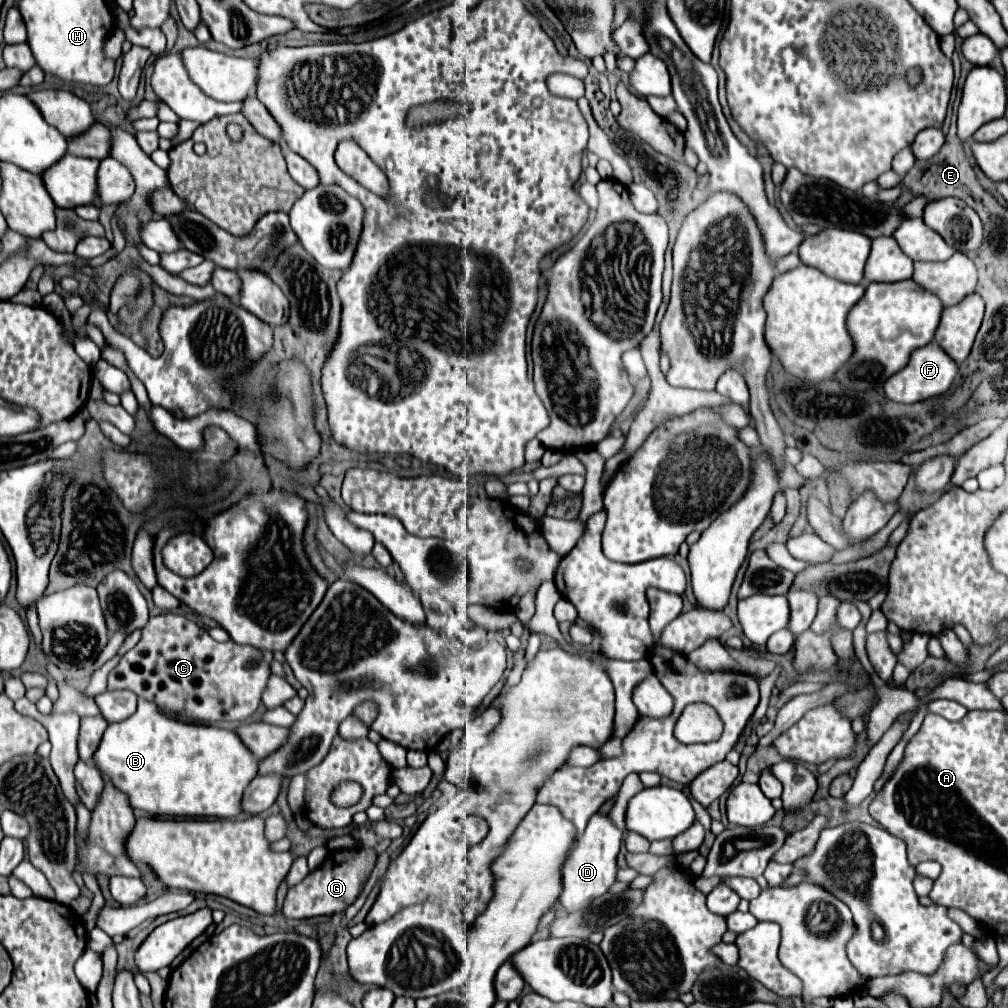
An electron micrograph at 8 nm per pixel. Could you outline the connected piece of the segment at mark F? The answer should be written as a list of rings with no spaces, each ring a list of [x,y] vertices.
[[[929,342],[927,346],[911,352],[909,364],[903,370],[899,370],[897,374],[893,374],[885,382],[883,388],[885,388],[885,394],[889,400],[903,402],[903,404],[915,404],[915,402],[921,402],[921,400],[927,400],[927,398],[947,392],[955,374],[957,374],[957,364],[945,354],[945,350],[941,346],[937,346],[935,342]]]

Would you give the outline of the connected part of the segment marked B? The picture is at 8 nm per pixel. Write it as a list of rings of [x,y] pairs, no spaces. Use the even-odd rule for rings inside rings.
[[[139,700],[137,712],[127,720],[107,726],[103,740],[93,754],[93,760],[111,784],[127,794],[133,810],[143,810],[147,816],[185,816],[185,818],[235,818],[241,814],[239,802],[245,786],[257,776],[257,758],[237,740],[237,734],[225,728],[185,724],[167,718],[155,704]]]

